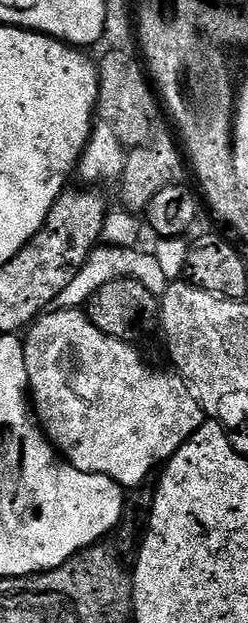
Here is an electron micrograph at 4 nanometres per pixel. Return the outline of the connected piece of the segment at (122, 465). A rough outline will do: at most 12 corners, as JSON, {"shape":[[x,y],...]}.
{"shape":[[83,309],[23,344],[74,468],[140,486],[204,425],[179,373]]}

